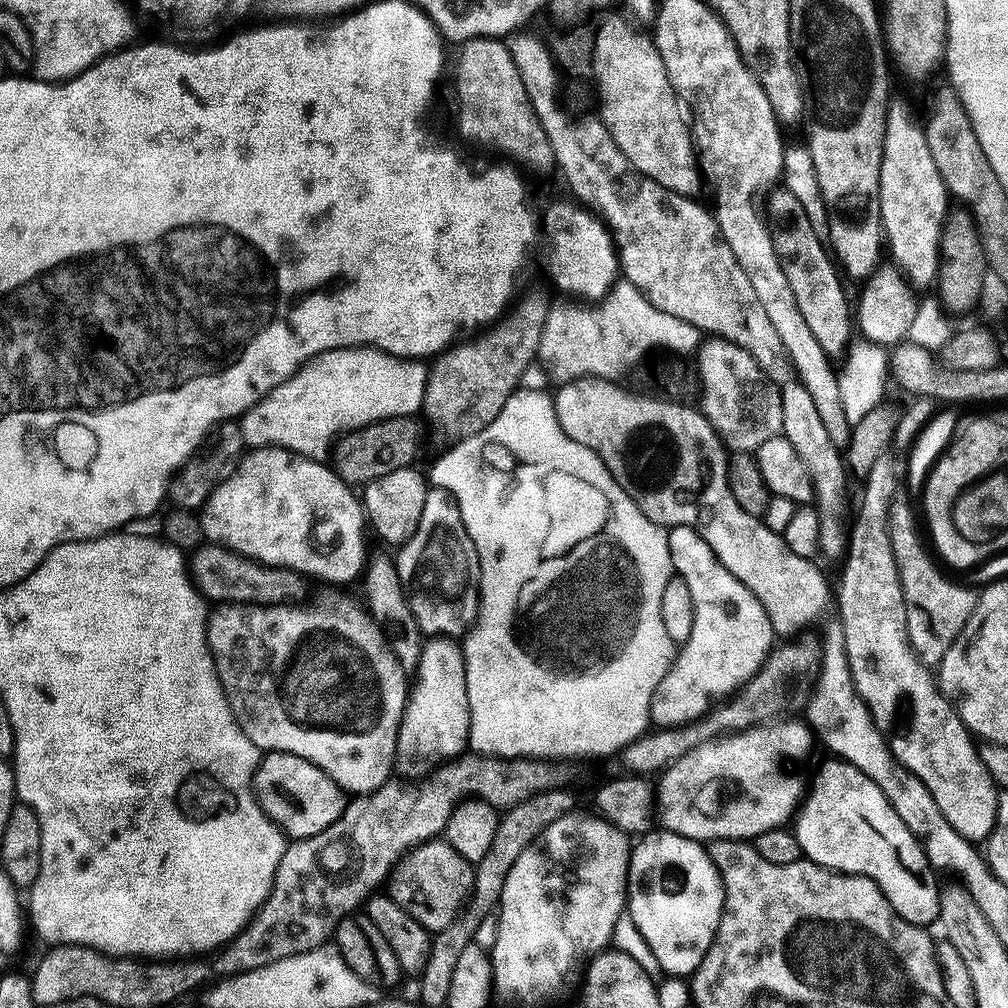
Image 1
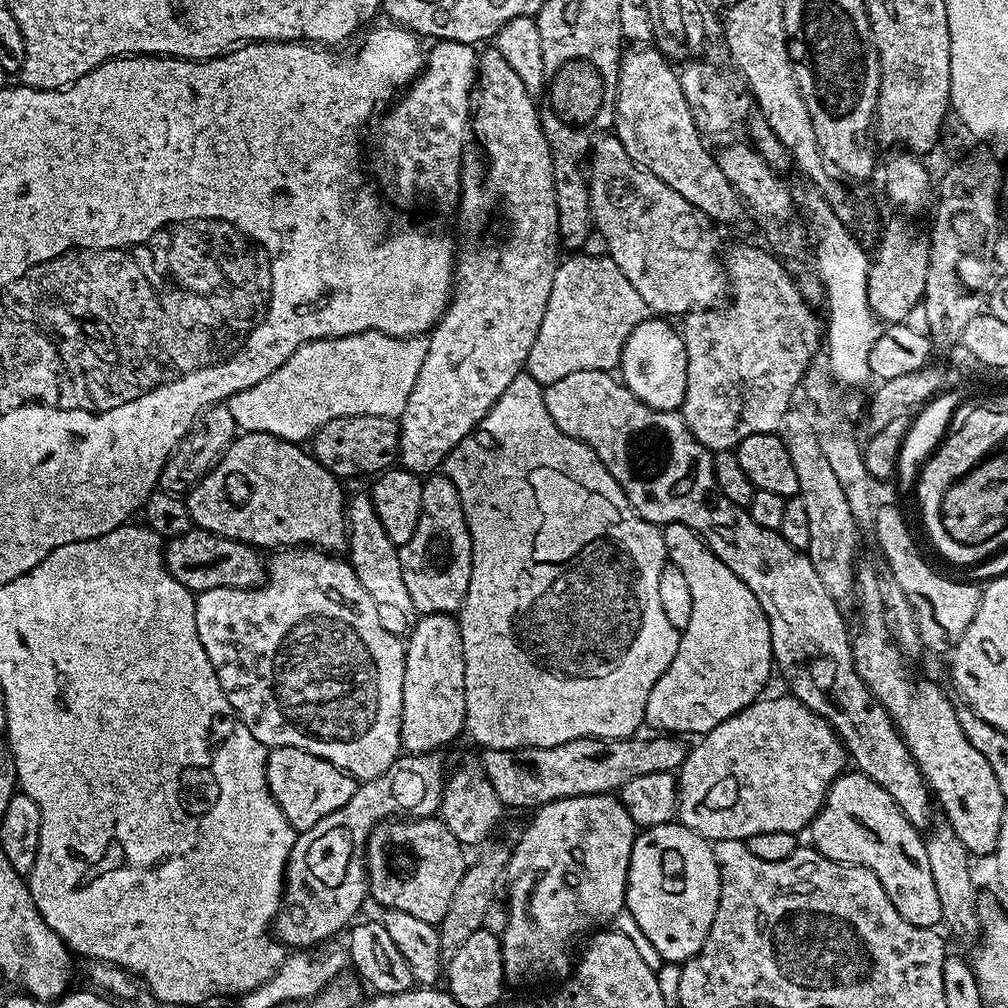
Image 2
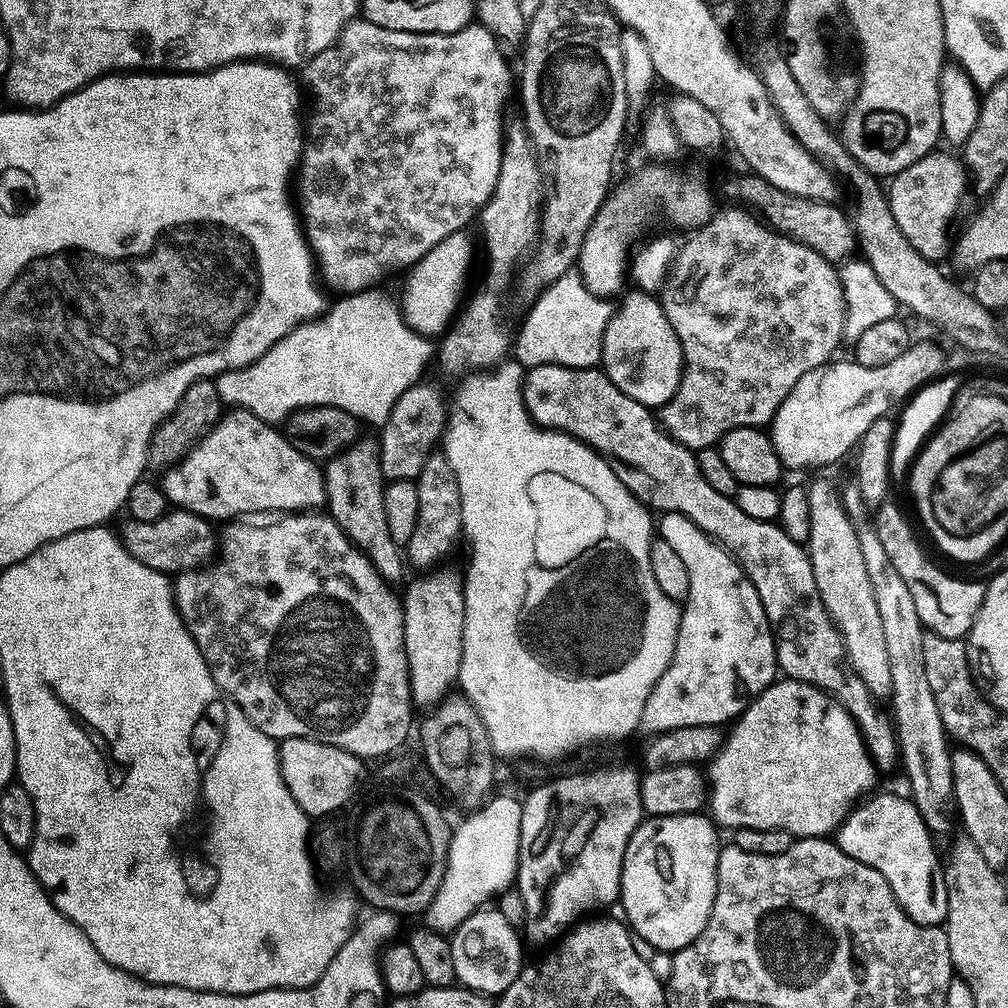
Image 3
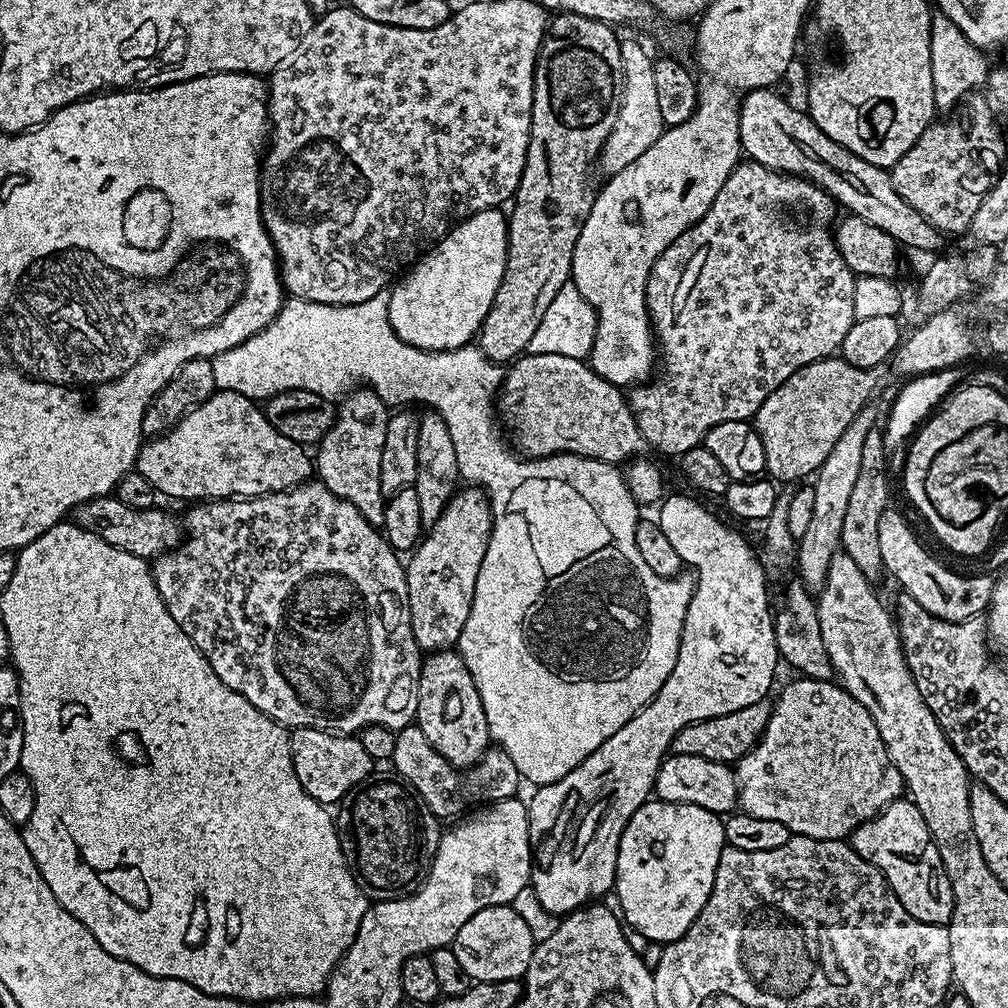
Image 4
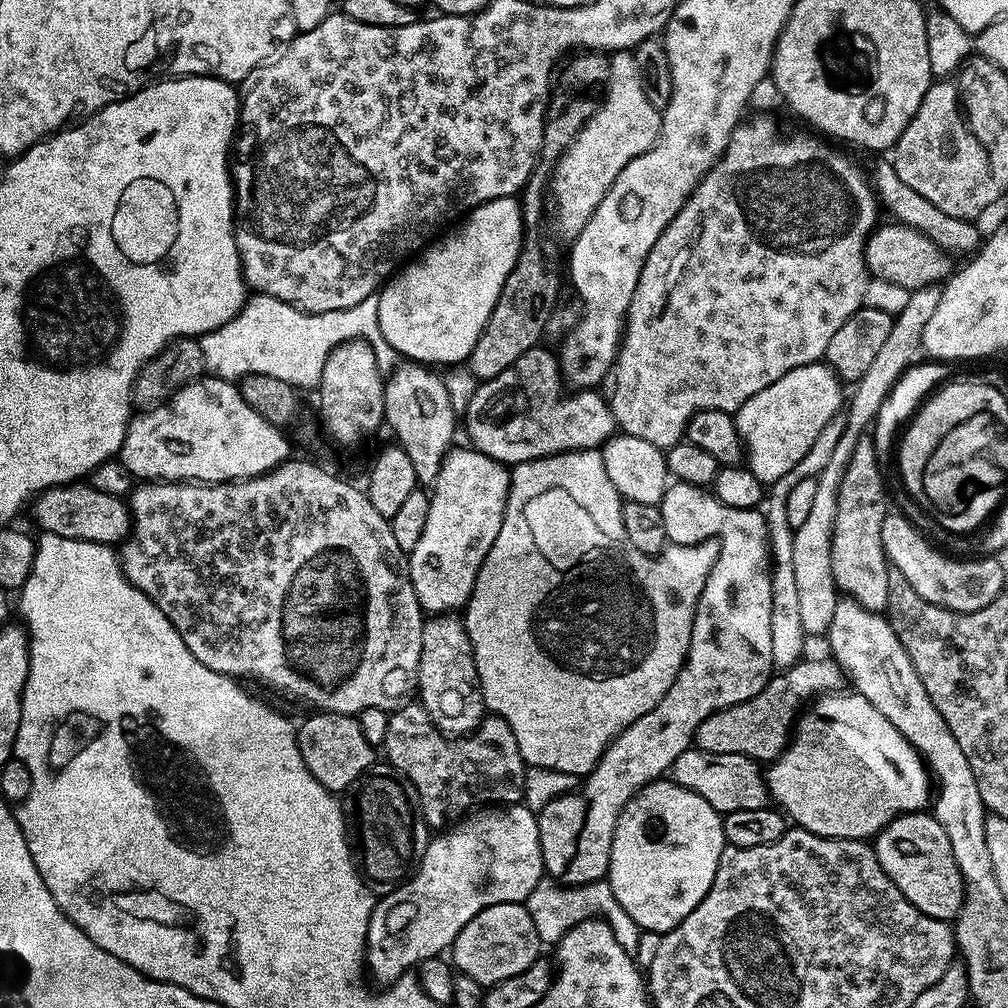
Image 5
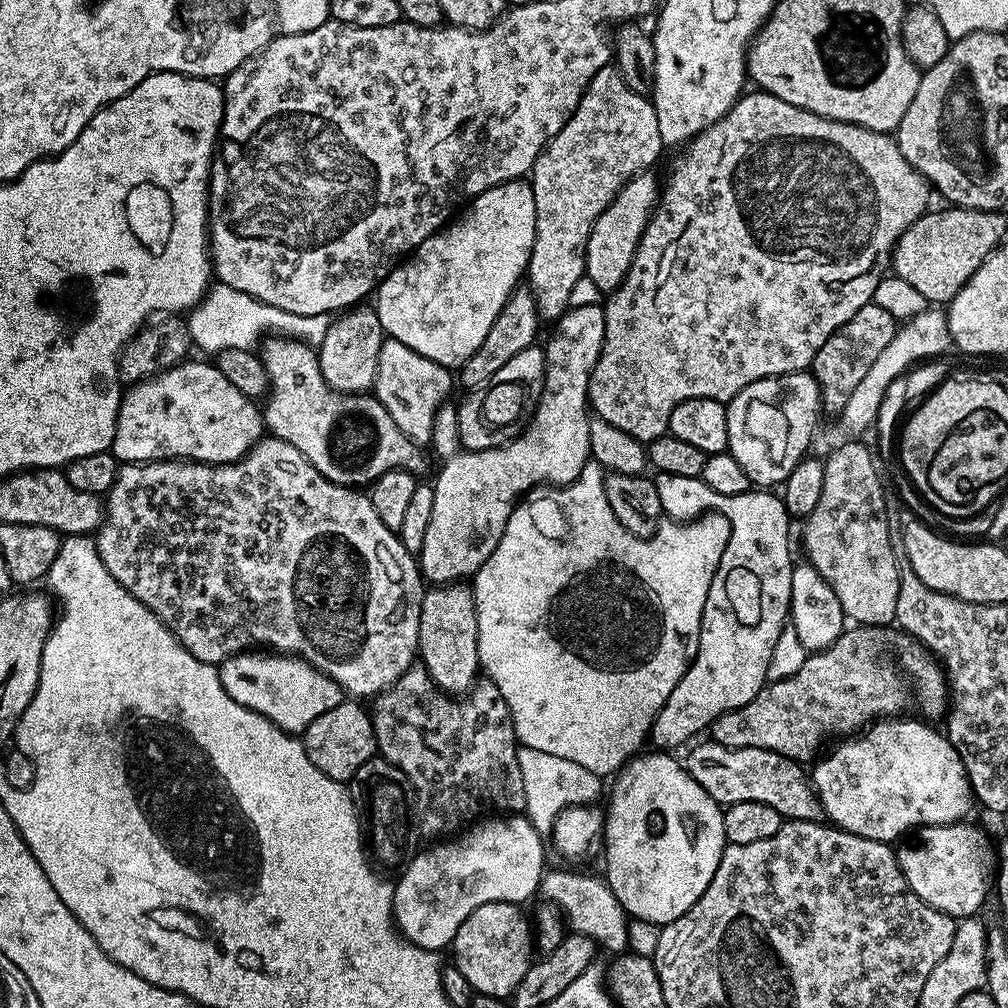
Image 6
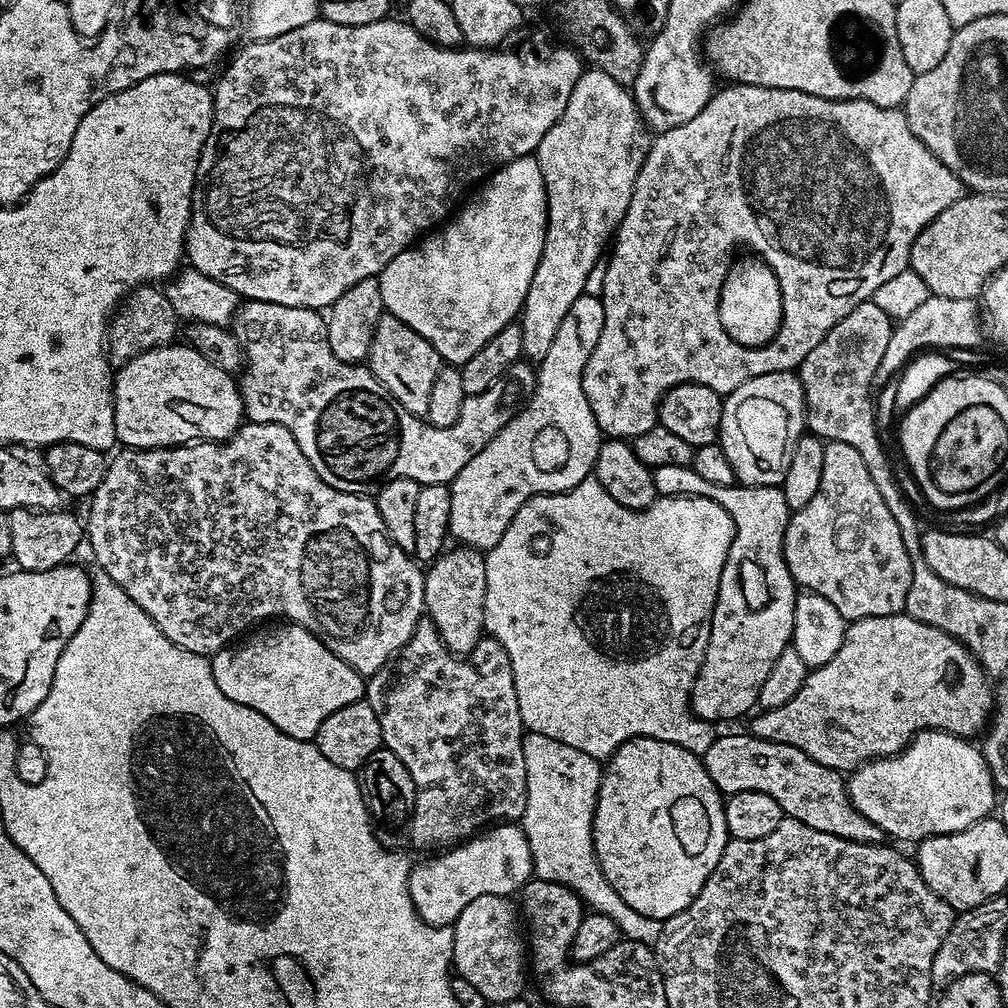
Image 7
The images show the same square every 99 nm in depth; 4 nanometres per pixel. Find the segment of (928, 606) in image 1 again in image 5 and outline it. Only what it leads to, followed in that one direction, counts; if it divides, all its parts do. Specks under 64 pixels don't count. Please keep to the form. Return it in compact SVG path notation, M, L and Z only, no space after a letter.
M889 514L882 522L882 544L892 568L906 574L906 582L926 598L943 608L955 612L973 612L990 606L1005 591L1004 568L996 558L982 560L955 560L952 556L943 556L936 548L924 541L924 536L904 516Z

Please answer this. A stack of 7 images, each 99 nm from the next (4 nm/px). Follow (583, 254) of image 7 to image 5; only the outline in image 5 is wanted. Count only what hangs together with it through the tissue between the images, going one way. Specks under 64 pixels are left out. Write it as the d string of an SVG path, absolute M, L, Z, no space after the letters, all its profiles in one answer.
M628 50L611 53L608 87L600 107L550 168L546 192L550 197L552 232L558 239L565 242L576 240L578 234L582 234L582 226L590 222L590 214L598 210L598 202L606 198L606 190L614 186L614 178L618 178L634 158L655 146L660 136L662 112L652 105L650 98L646 98L644 86L635 55Z

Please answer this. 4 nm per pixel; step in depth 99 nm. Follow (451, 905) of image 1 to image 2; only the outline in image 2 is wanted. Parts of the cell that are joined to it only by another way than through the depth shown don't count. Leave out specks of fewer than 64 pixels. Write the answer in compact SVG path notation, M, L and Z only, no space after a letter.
M421 816L419 818L396 818L391 822L377 823L372 829L372 833L368 835L368 843L366 845L366 867L368 869L368 894L374 901L377 900L381 904L381 909L387 910L403 910L406 914L410 914L414 918L422 918L422 922L430 922L437 926L440 925L446 915L446 910L450 907L450 900L454 896L454 892L458 888L458 884L462 882L464 871L466 869L466 861L464 862L465 845L458 842L458 838L454 838L454 834L450 834L450 830L446 830L443 820L436 816Z

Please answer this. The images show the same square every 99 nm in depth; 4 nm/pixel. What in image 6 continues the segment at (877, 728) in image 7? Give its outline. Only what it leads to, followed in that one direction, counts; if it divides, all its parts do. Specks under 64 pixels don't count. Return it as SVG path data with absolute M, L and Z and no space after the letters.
M849 627L844 633L842 633L840 637L838 637L835 642L833 642L833 644L830 645L830 647L823 648L823 650L820 652L813 652L808 654L803 665L798 669L797 672L795 672L795 674L793 674L793 676L790 676L790 678L784 678L782 681L774 681L769 683L767 686L761 688L758 695L756 695L754 698L750 698L750 702L746 702L746 706L738 706L738 710L730 710L726 714L719 716L717 720L715 720L715 722L710 725L711 739L715 740L716 743L721 744L722 746L726 746L727 748L761 748L762 750L774 750L778 754L782 754L783 756L786 756L797 762L805 762L804 760L808 759L811 761L813 757L817 755L815 752L818 751L819 748L822 747L823 744L831 738L831 736L840 736L836 738L851 737L853 734L867 729L873 722L879 722L885 718L895 717L897 713L899 713L896 711L898 711L899 708L903 706L904 699L907 698L908 692L906 689L904 689L904 684L902 681L900 681L899 674L896 673L896 666L891 660L892 648L894 651L896 651L896 656L898 659L900 659L900 664L902 667L904 667L905 674L908 675L910 679L912 679L912 688L914 691L916 691L916 700L918 703L920 703L921 710L925 712L923 715L925 717L940 715L940 717L943 717L945 715L946 709L950 704L950 685L940 661L937 660L936 657L933 656L932 653L929 652L923 644L913 640L911 636L907 634L896 634L896 637L894 637L892 640L892 636L890 633L888 633L888 631L889 629L887 627Z

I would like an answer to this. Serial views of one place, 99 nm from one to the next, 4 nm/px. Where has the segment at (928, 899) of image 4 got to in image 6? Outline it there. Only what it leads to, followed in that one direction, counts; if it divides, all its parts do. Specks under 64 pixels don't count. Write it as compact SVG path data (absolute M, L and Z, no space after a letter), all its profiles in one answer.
M966 822L954 824L935 824L929 828L919 829L907 841L904 849L899 849L898 859L900 869L914 894L922 898L934 910L942 910L942 914L953 918L972 918L984 904L984 899L990 896L990 848L984 841L984 836L976 828L970 828Z

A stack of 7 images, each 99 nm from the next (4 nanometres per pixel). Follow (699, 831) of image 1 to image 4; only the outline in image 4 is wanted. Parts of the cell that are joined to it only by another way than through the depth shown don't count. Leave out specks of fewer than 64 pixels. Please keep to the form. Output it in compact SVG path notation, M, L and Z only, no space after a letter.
M796 678L793 684L786 685L781 690L780 697L772 704L772 713L766 722L766 730L761 734L759 742L742 759L735 761L734 771L736 785L740 791L739 811L754 814L754 818L770 818L773 822L782 822L782 826L786 826L797 836L809 836L819 840L844 840L851 837L858 826L862 826L868 820L873 820L885 806L901 799L906 792L902 774L898 770L898 766L894 766L894 762L890 762L886 746L878 734L878 726L874 726L874 718L870 718L866 706L862 706L844 687L832 680Z

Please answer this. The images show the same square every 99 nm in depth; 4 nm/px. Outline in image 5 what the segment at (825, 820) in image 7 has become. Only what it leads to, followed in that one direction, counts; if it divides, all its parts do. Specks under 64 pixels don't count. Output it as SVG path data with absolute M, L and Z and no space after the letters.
M695 746L687 748L672 763L670 779L686 790L694 790L714 810L727 814L734 810L758 810L769 807L770 797L765 773L757 761L742 754L710 754Z

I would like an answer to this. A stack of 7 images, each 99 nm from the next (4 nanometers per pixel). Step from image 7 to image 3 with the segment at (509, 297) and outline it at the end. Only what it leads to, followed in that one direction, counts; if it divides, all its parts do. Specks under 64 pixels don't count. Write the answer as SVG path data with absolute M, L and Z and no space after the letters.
M467 231L450 234L450 238L438 242L438 246L413 264L407 273L402 311L404 321L415 332L429 338L439 337L457 315L462 304L460 295L468 284L468 271L472 268L472 240L468 235Z

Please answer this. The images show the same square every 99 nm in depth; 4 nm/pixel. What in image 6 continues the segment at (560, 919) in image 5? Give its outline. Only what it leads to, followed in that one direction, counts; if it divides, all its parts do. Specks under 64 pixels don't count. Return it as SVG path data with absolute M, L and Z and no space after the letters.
M547 869L540 879L539 893L547 903L554 904L563 914L567 927L572 932L582 933L595 940L617 956L625 953L628 947L628 915L614 898L607 881L570 870Z

